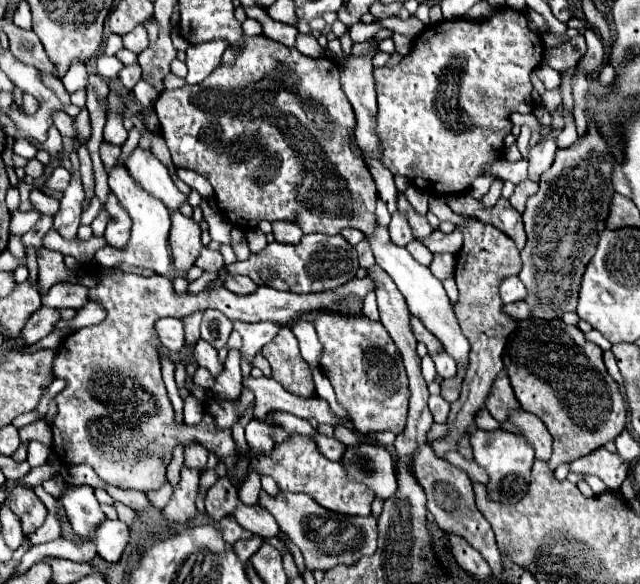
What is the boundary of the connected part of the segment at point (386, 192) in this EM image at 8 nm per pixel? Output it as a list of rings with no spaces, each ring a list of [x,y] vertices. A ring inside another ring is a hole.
[[[363,154],[364,161],[367,167],[370,167],[370,173],[374,177],[376,189],[378,189],[378,197],[382,201],[386,201],[388,211],[394,213],[396,211],[396,199],[398,199],[398,191],[394,182],[394,175],[385,168],[380,161],[372,159],[370,155]]]

